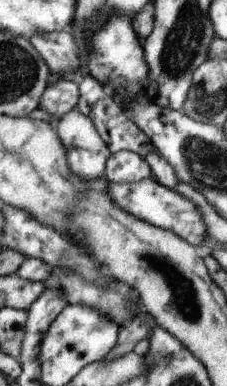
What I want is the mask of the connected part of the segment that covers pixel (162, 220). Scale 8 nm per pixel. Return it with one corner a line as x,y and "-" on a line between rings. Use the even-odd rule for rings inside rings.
149,178
132,183
110,183
109,198
117,204
122,211
129,212
133,218
141,219
151,226
172,231
180,239
184,239
192,247
198,249
204,242
206,226
202,218
201,210
194,203
190,203
180,192
169,190
161,186
156,180

